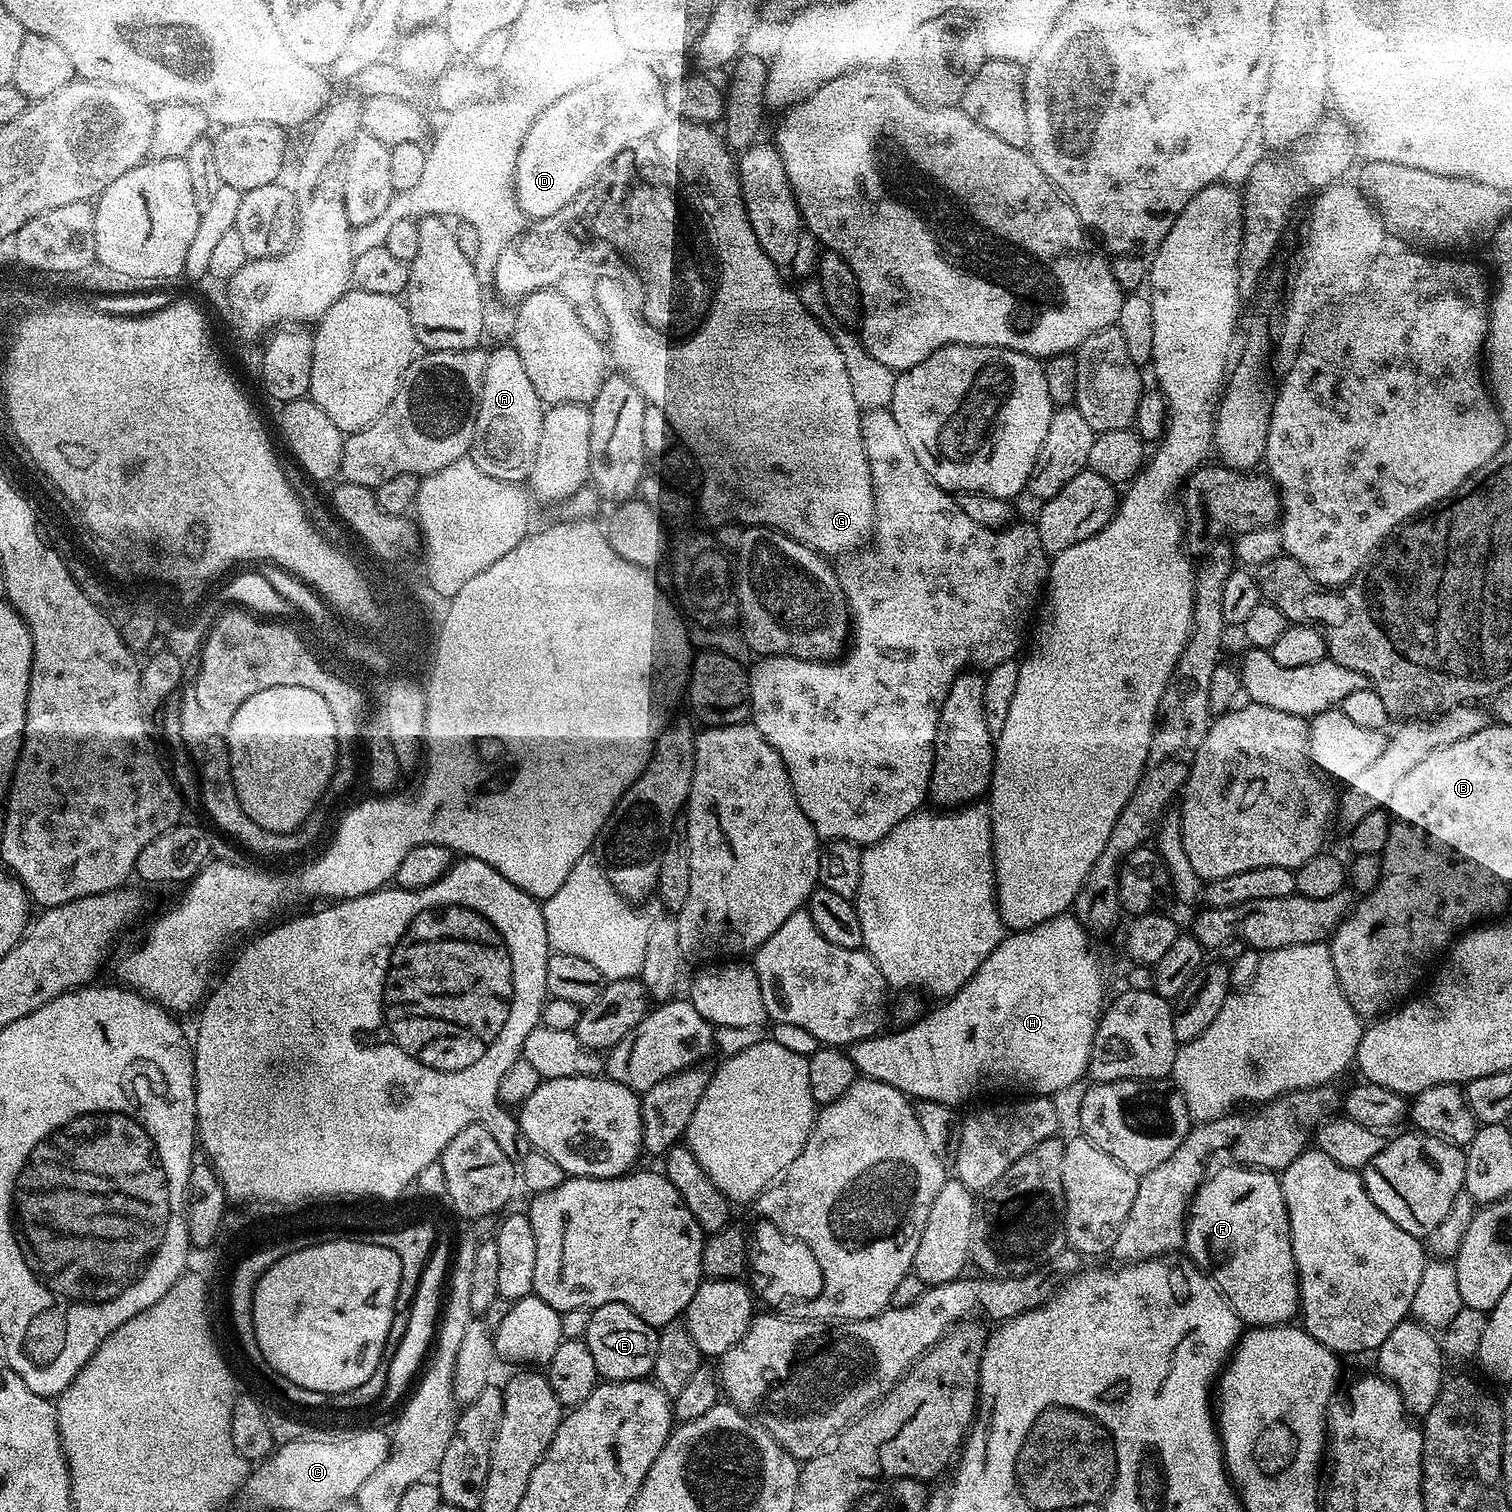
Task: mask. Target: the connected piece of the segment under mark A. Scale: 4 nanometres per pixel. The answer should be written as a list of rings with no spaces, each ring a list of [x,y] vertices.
[[[511,346],[493,348],[496,349],[488,352],[486,374],[482,378],[480,409],[476,411],[470,459],[478,466],[478,470],[482,470],[482,474],[490,474],[490,478],[498,478],[502,482],[519,484],[527,481],[530,470],[534,466],[534,454],[538,454],[538,442],[542,435],[542,418],[546,405],[538,398],[538,390],[534,390],[526,369],[522,367],[522,358],[518,358],[518,350]]]

